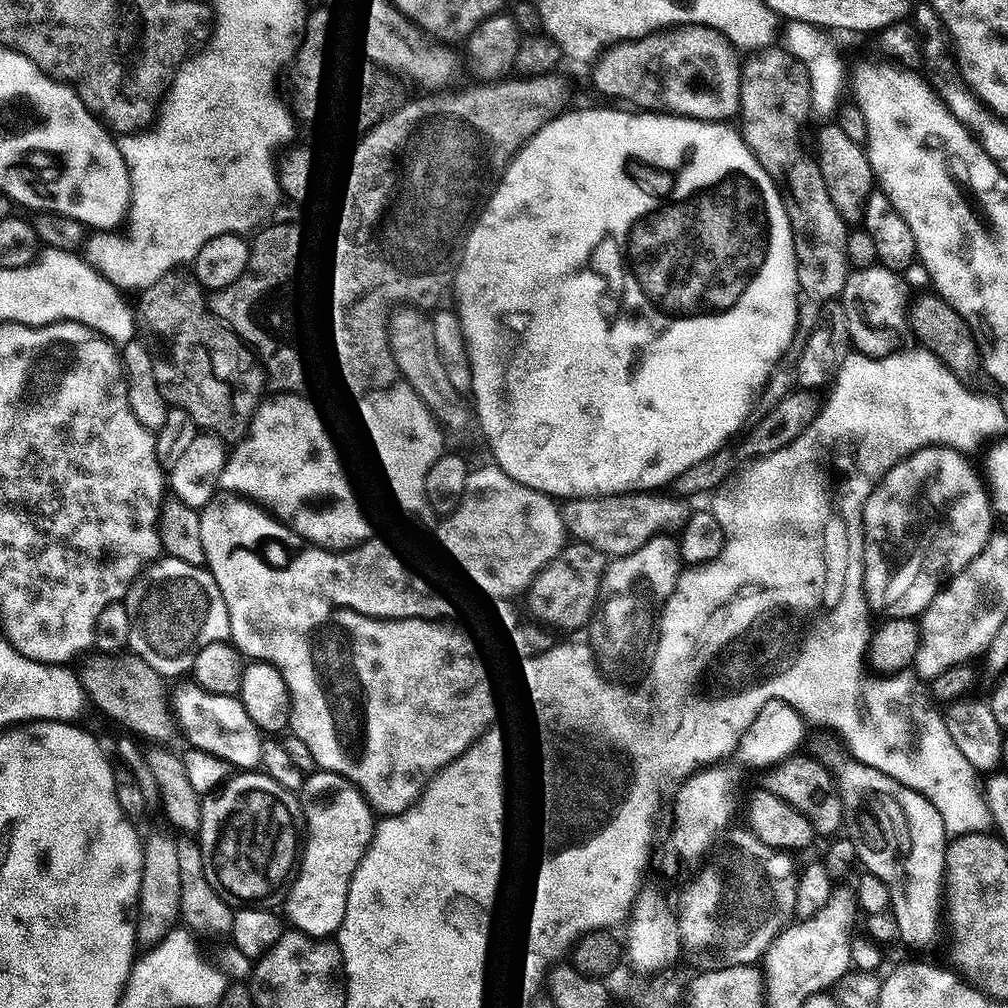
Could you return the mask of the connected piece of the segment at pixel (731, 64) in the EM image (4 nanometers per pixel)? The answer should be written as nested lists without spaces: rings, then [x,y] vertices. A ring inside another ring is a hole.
[[[699,22],[693,25],[693,28],[676,26],[663,34],[643,36],[640,40],[623,40],[621,44],[612,45],[597,59],[601,60],[592,72],[595,91],[601,97],[609,96],[612,99],[609,101],[623,102],[636,110],[689,116],[691,120],[731,121],[731,116],[733,119],[740,110],[741,53],[720,30],[704,27]]]

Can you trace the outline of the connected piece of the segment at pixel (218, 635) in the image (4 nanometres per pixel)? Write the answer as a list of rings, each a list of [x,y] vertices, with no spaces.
[[[161,555],[136,577],[131,588],[128,589],[126,604],[130,618],[128,648],[131,655],[136,656],[143,664],[150,666],[165,678],[180,676],[183,672],[185,675],[202,649],[211,644],[227,641],[230,637],[230,618],[226,610],[226,602],[222,598],[222,590],[218,590],[218,582],[214,582],[207,567],[199,563],[180,561],[172,556]]]

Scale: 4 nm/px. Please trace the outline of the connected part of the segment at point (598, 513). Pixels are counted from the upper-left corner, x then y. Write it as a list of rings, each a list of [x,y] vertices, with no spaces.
[[[659,491],[650,492],[623,492],[620,496],[582,496],[571,501],[566,508],[566,524],[577,541],[592,544],[598,551],[608,558],[630,555],[631,552],[646,546],[652,539],[663,537],[663,532],[672,532],[680,528],[688,520],[687,499],[679,495],[660,496]]]

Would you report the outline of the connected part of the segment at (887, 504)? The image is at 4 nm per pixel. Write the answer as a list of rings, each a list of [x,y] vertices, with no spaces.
[[[933,446],[931,448],[920,448],[898,463],[883,476],[880,484],[870,494],[864,507],[864,593],[868,595],[869,605],[877,613],[885,612],[883,615],[888,618],[907,616],[916,618],[928,607],[937,592],[944,587],[946,581],[961,572],[966,565],[973,560],[978,553],[984,549],[986,531],[984,532],[984,504],[986,508],[986,484],[976,473],[976,468],[971,464],[969,457],[957,448],[947,446]]]

